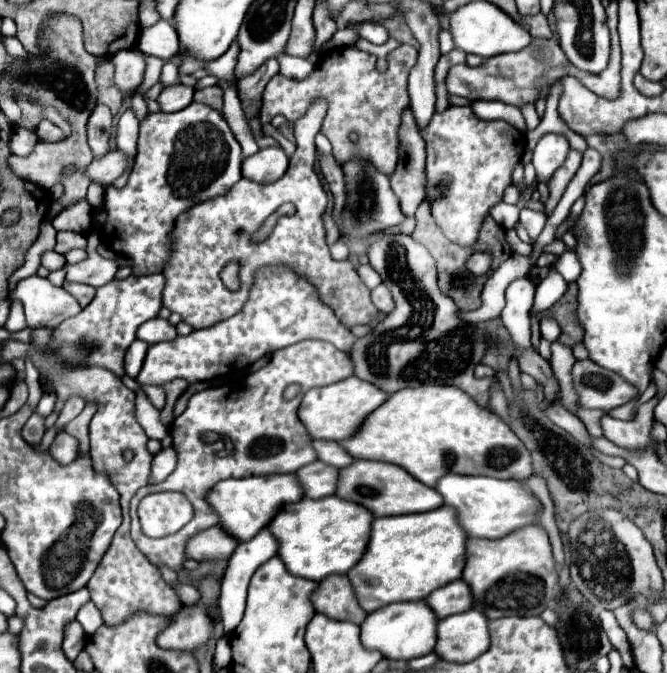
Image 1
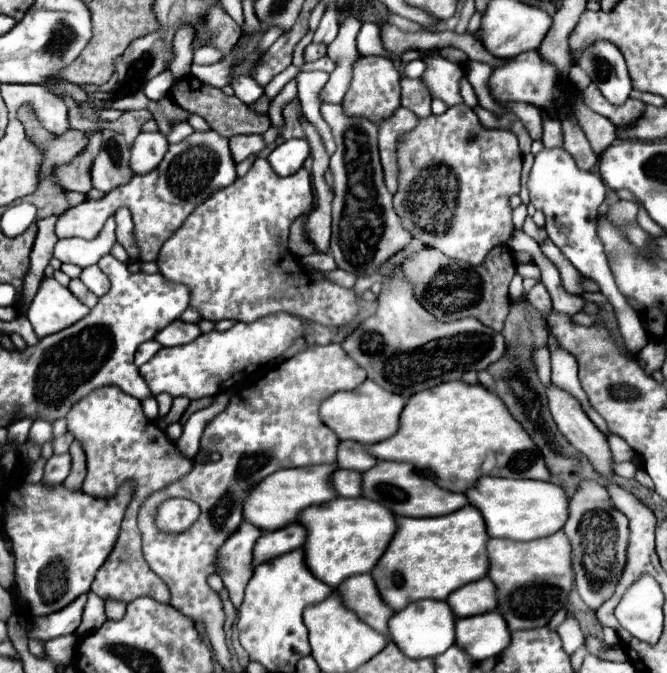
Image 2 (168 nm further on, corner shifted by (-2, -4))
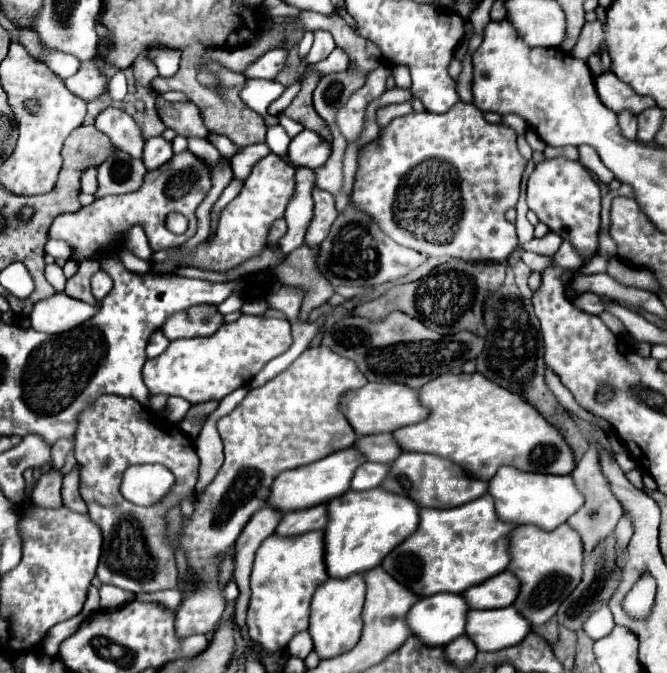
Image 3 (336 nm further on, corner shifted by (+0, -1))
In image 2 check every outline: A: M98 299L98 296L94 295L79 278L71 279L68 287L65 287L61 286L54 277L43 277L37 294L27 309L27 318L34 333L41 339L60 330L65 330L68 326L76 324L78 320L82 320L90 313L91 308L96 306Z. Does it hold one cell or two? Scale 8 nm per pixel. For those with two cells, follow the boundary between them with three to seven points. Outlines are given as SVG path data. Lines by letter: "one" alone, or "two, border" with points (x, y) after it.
A: two, border (67, 287), (71, 293), (90, 309)

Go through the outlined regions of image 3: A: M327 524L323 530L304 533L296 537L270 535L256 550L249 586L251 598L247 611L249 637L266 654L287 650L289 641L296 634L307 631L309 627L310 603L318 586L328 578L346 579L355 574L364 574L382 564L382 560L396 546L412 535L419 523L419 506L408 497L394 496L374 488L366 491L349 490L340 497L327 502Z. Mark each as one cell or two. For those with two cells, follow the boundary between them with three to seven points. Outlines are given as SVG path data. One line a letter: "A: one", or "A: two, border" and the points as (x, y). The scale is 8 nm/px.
A: two, border (323, 530), (322, 560), (325, 565), (325, 573), (329, 577)

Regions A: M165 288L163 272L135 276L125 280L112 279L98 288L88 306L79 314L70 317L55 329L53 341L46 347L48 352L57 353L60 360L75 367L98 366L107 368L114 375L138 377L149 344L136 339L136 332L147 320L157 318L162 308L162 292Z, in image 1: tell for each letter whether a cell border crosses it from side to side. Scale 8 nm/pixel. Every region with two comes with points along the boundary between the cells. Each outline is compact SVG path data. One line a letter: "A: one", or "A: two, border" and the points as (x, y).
A: two, border (135, 338), (124, 352), (122, 367), (125, 373)

